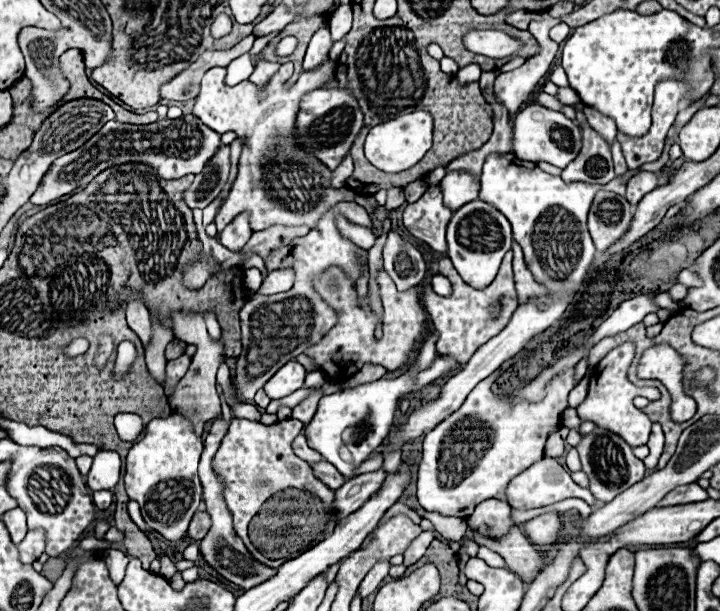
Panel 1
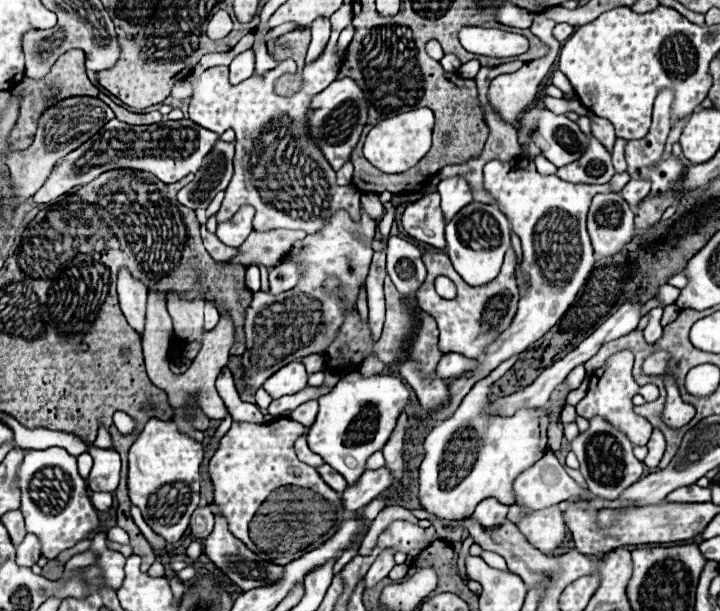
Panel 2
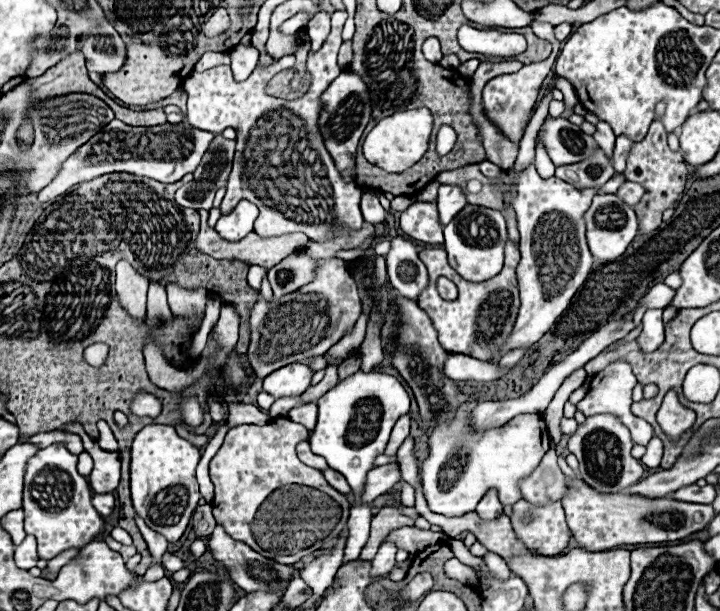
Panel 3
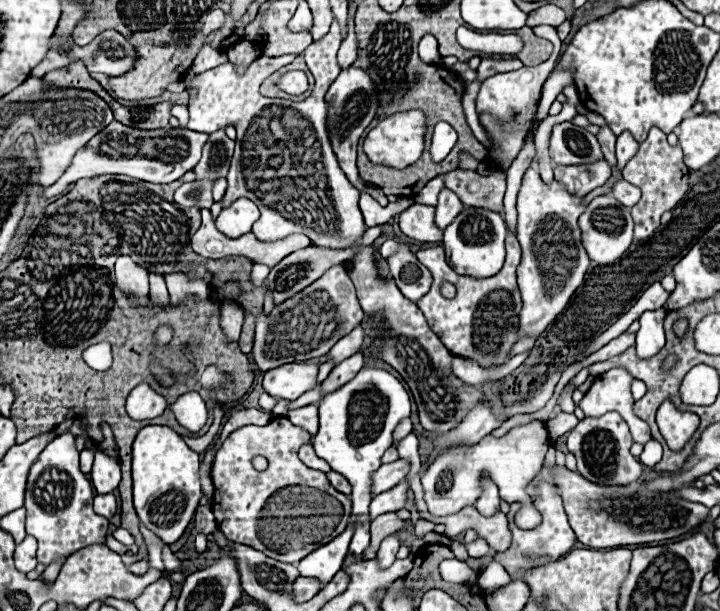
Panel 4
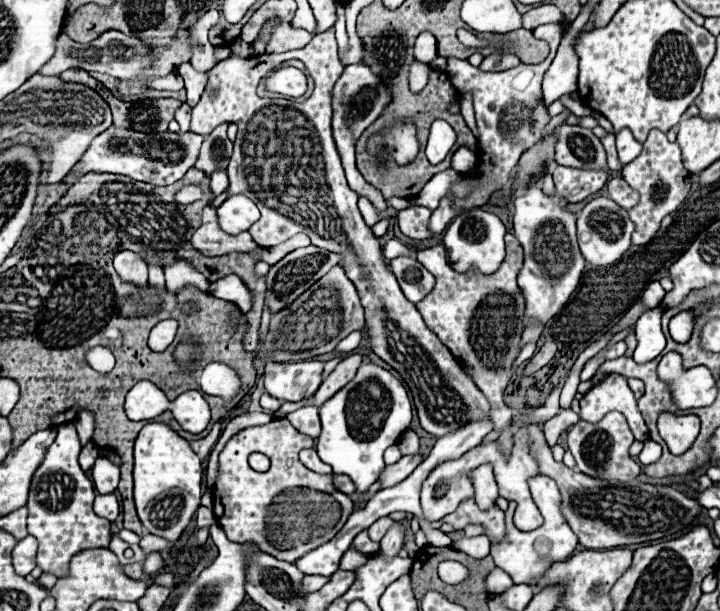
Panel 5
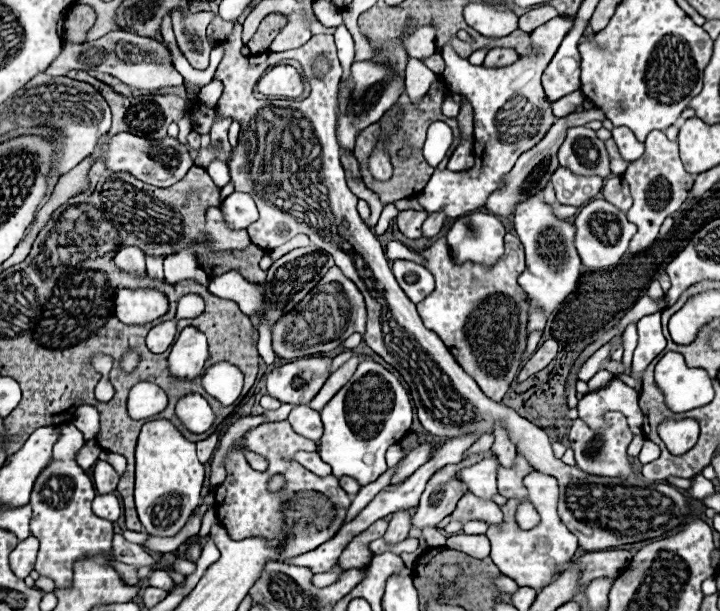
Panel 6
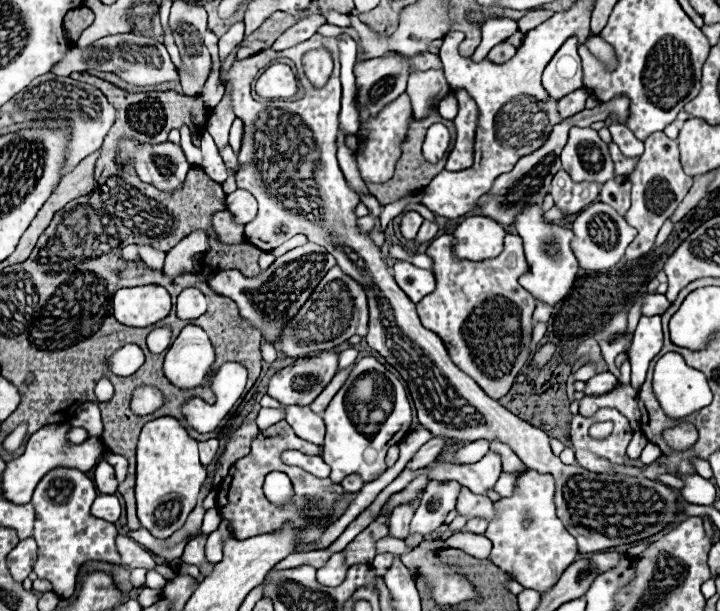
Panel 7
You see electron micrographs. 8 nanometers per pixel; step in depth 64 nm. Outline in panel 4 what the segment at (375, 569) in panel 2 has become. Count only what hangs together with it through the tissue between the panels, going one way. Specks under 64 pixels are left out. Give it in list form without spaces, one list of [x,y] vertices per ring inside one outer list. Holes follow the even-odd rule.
[[[390,534],[382,540],[378,556],[376,556],[380,560],[380,568],[388,568],[388,564],[392,564],[392,560],[396,560],[398,548],[400,548],[400,540],[396,534]]]

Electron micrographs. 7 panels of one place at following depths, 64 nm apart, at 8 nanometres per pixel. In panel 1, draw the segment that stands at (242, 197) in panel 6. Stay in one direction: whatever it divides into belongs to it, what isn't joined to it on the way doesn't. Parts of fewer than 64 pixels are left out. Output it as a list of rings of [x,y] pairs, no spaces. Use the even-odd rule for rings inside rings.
[[[248,212],[238,214],[238,216],[236,216],[236,218],[218,234],[220,242],[222,242],[226,248],[238,252],[238,250],[248,242],[248,236],[252,234],[250,218],[248,218],[248,216],[250,216]]]

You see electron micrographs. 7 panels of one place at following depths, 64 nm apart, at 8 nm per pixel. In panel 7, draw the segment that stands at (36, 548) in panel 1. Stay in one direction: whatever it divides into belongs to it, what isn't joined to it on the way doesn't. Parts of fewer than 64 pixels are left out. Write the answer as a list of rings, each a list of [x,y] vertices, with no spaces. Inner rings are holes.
[[[32,538],[20,540],[18,546],[8,554],[6,564],[16,582],[24,582],[32,572],[32,564],[36,560],[36,542]]]

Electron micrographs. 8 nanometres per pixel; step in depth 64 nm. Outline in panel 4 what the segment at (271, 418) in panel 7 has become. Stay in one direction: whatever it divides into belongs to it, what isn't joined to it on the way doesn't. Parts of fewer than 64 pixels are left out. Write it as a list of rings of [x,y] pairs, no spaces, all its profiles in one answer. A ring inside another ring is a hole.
[[[318,384],[316,388],[304,393],[300,398],[295,401],[292,401],[289,404],[289,409],[296,409],[304,407],[308,404],[314,404],[318,402],[321,398],[321,384]]]

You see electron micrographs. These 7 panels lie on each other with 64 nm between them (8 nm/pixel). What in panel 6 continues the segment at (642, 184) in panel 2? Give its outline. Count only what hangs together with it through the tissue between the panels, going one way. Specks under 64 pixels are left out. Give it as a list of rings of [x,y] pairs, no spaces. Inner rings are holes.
[[[612,176],[604,182],[602,188],[602,198],[610,204],[614,204],[616,208],[620,208],[622,212],[628,212],[628,208],[632,206],[632,198],[630,198],[630,188],[628,182],[622,176]]]

